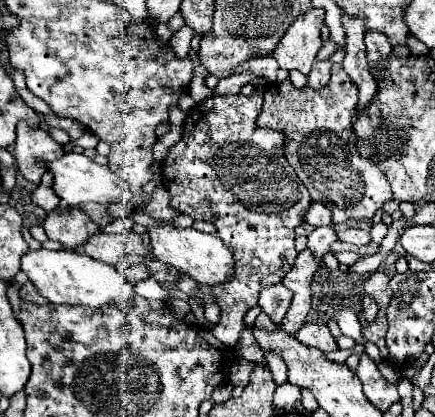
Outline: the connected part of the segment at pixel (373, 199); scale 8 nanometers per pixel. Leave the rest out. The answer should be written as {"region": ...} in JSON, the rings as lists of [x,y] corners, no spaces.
{"region":[[[335,63],[331,81],[323,89],[295,89],[291,81],[269,85],[261,117],[257,119],[261,127],[277,129],[287,135],[283,151],[289,165],[309,189],[311,199],[329,205],[333,223],[345,219],[371,219],[383,203],[391,199],[391,187],[385,175],[371,159],[363,159],[357,153],[353,133],[357,99],[357,87],[349,81],[343,67]]]}

